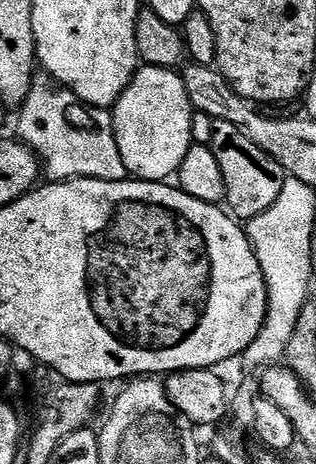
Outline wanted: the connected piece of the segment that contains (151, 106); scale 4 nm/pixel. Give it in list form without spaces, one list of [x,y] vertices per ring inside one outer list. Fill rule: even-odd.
[[[140,66],[113,108],[117,149],[121,153],[121,161],[125,161],[128,176],[148,183],[170,180],[193,145],[192,114],[189,93],[178,70]]]

